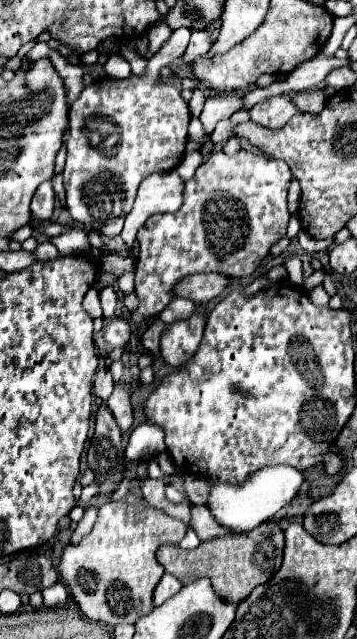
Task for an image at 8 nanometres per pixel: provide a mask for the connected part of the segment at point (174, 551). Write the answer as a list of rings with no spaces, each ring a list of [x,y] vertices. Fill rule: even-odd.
[[[264,521],[260,527],[240,535],[224,535],[202,541],[196,549],[182,549],[178,545],[162,545],[156,559],[164,569],[180,579],[182,585],[196,581],[198,577],[210,577],[216,593],[230,601],[242,601],[256,587],[274,577],[282,565],[284,553],[284,533],[276,521]]]

